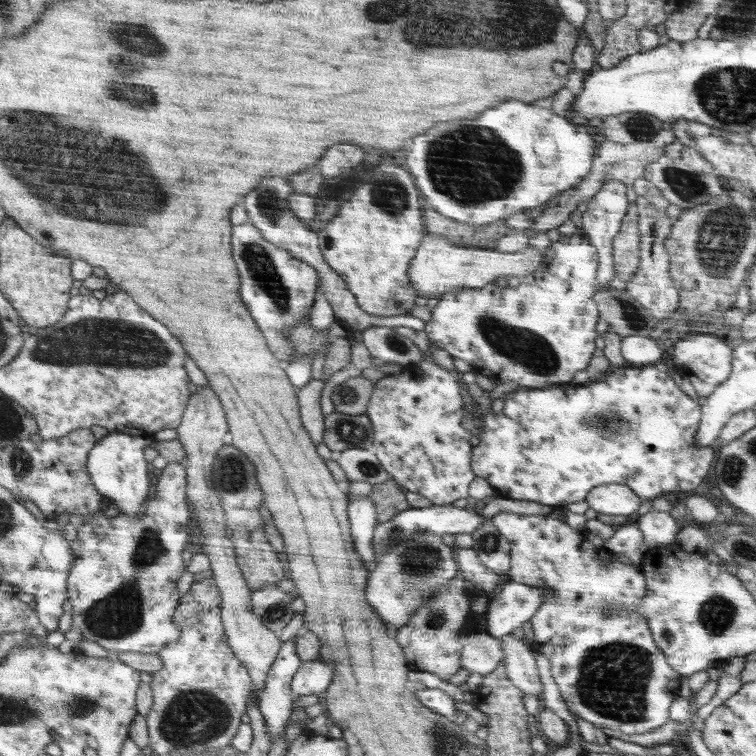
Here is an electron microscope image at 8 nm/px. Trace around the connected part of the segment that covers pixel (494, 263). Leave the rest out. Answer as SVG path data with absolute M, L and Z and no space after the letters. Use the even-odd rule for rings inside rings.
M428 236L416 251L408 268L408 277L419 292L419 296L434 297L456 289L478 289L486 287L496 278L526 278L538 270L545 254L528 245L522 250L505 253L498 249L458 246L454 240L444 236Z

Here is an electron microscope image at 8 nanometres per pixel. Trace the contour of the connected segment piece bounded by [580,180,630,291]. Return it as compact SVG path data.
M607 181L602 189L594 194L587 203L587 210L582 216L581 234L591 241L599 252L599 291L608 291L610 280L616 277L614 259L612 259L612 240L620 231L624 216L628 213L630 202L627 198L627 187L621 181Z

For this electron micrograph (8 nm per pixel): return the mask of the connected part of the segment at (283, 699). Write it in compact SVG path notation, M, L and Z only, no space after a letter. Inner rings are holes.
M298 634L282 644L278 658L268 675L267 684L264 684L264 688L257 697L258 709L266 719L270 742L282 738L282 735L285 734L288 717L291 714L294 698L291 683L302 664L296 654L295 641L297 638Z

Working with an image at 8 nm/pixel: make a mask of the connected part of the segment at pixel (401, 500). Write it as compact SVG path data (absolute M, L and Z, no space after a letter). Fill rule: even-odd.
M394 480L375 484L369 497L374 502L378 523L388 522L398 512L408 510L411 507L405 497L405 492L400 489L399 484Z

